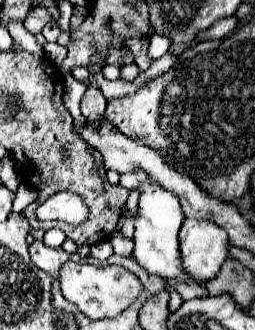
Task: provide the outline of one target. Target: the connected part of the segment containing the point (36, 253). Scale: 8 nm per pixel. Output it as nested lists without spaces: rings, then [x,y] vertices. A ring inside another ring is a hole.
[[[35,240],[31,246],[29,246],[29,254],[31,254],[31,260],[35,266],[39,266],[41,270],[45,270],[47,274],[51,274],[53,278],[57,278],[57,272],[59,272],[59,266],[67,260],[75,260],[71,258],[73,254],[67,254],[63,248],[51,248],[47,244],[43,244],[41,240]]]

